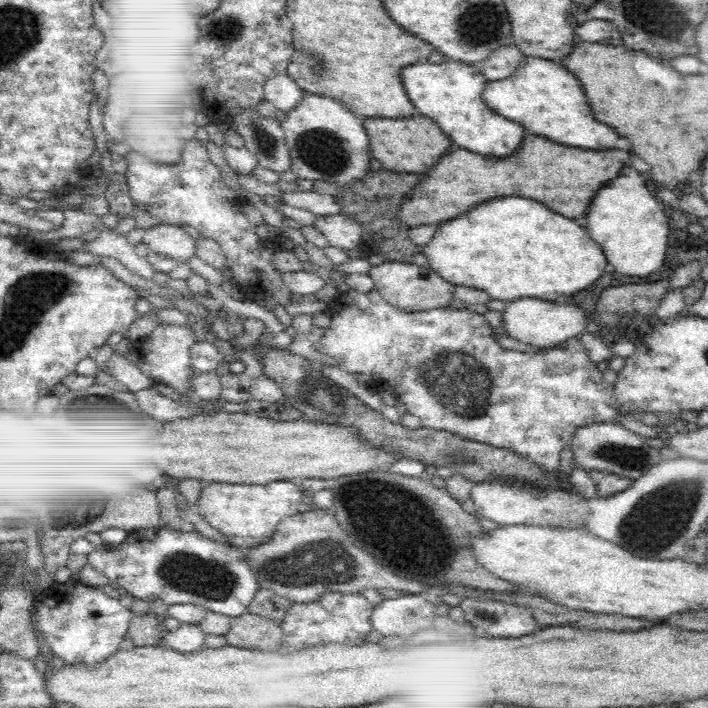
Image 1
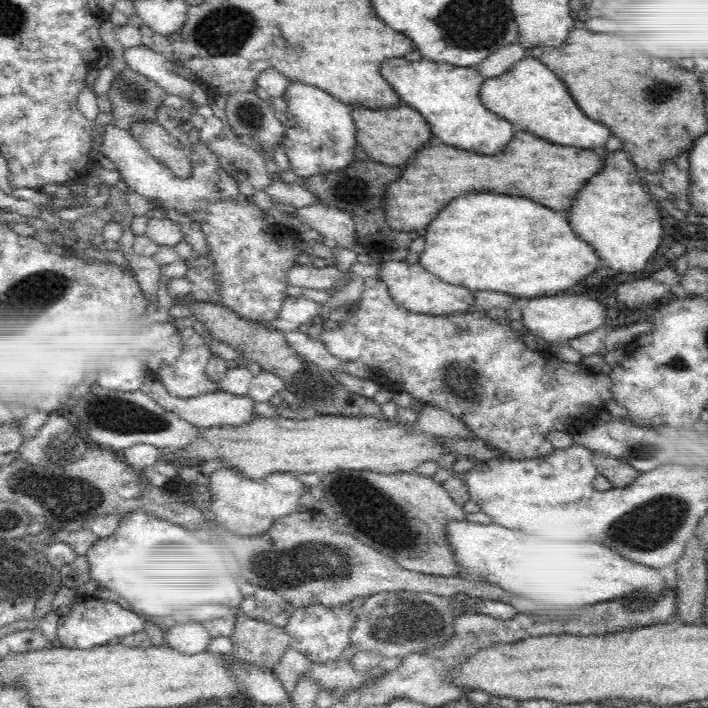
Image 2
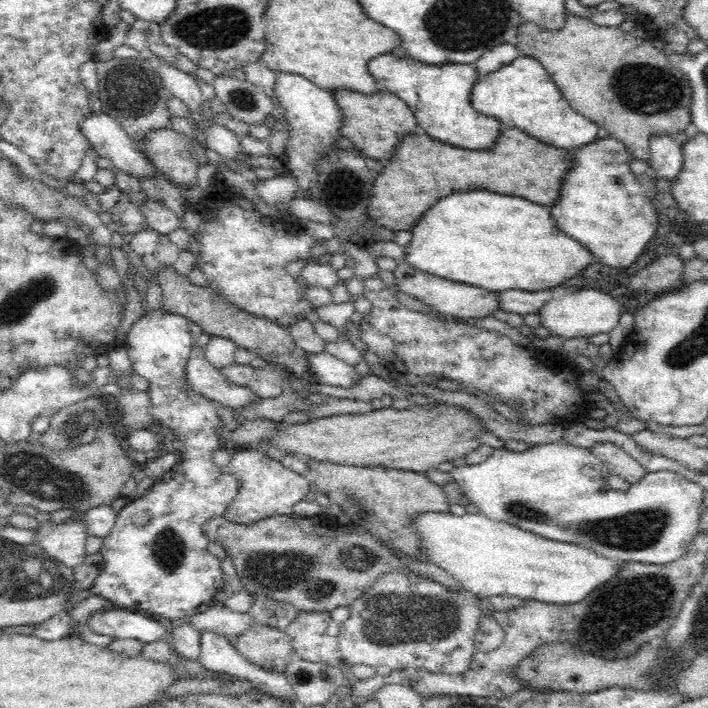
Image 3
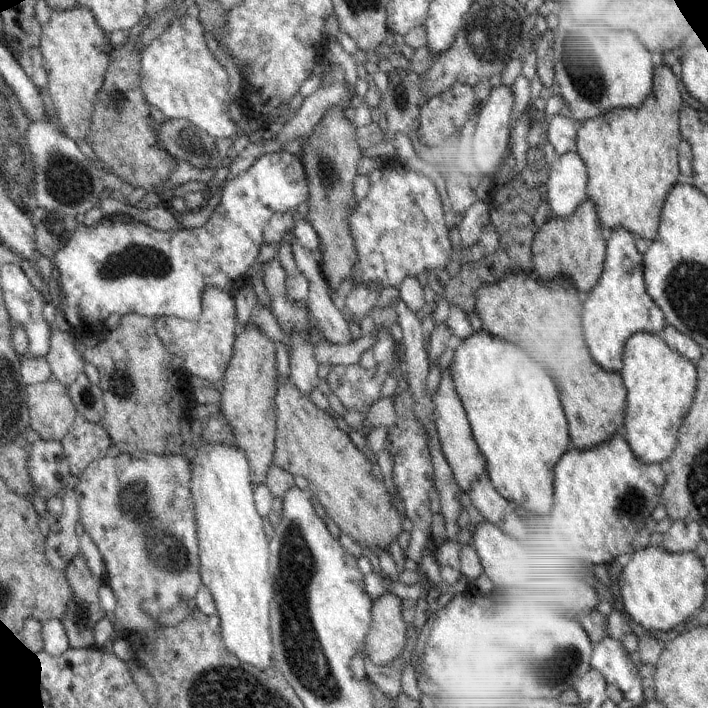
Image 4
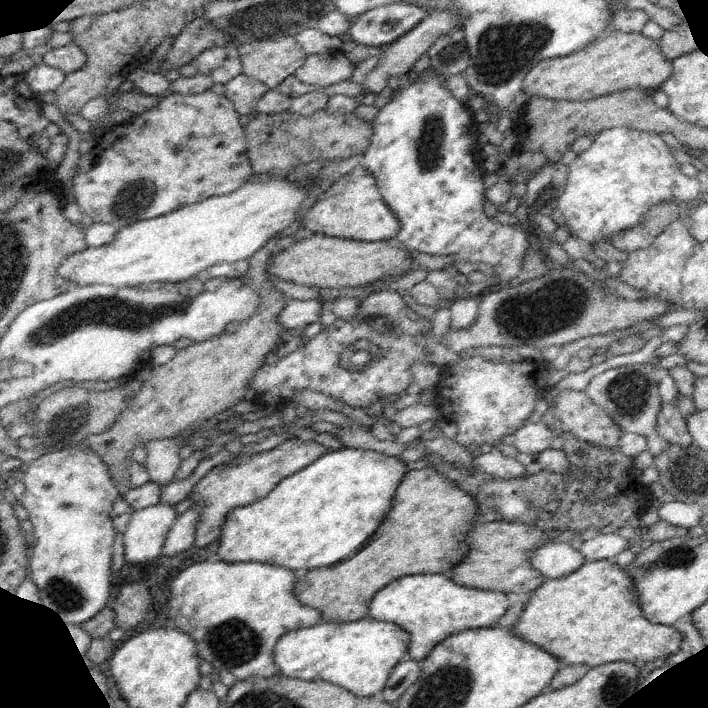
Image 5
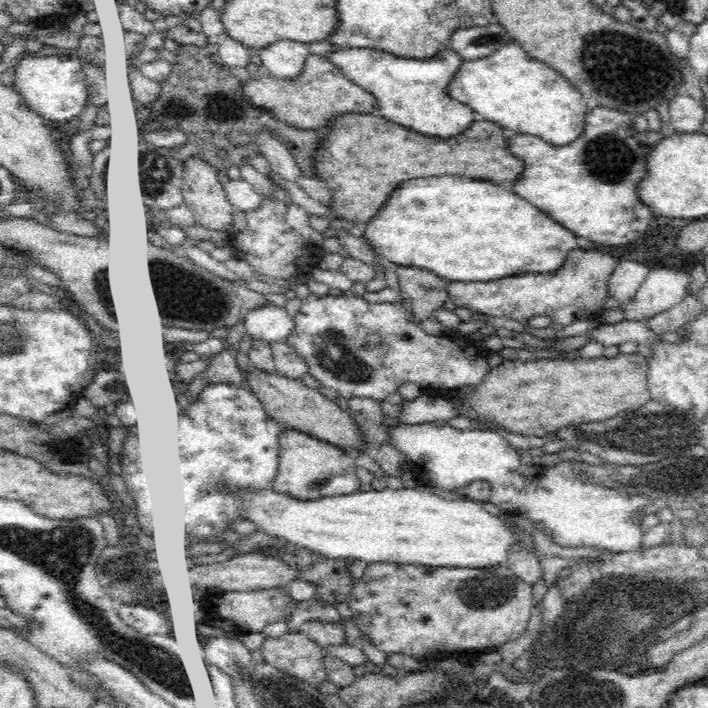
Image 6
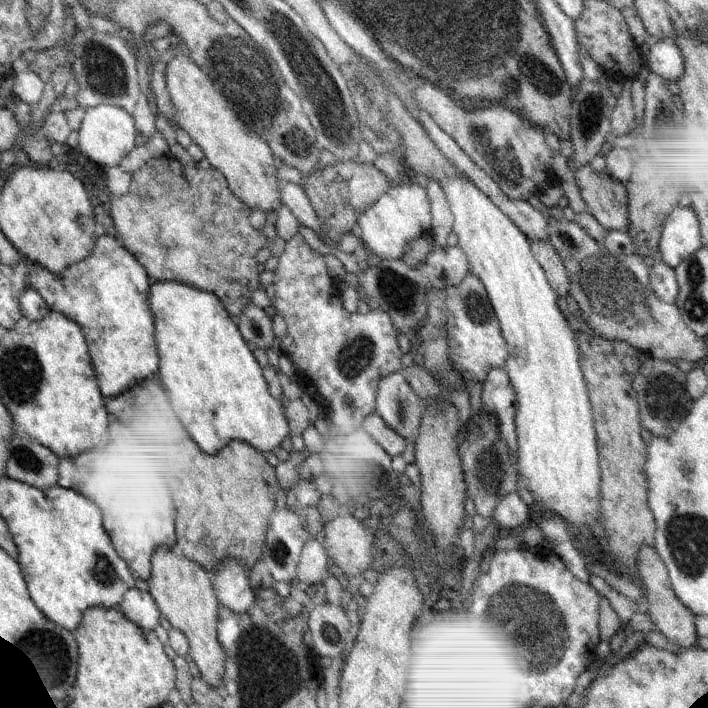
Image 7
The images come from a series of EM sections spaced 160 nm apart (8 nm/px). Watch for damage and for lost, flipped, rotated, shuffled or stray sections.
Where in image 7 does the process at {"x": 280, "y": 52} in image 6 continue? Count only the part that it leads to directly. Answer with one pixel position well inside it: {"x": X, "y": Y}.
{"x": 136, "y": 605}

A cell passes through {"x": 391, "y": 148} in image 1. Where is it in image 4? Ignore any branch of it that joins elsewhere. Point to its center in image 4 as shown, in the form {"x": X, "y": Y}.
{"x": 574, "y": 246}

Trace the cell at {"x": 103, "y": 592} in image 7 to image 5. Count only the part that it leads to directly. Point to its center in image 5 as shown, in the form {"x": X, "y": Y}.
{"x": 471, "y": 682}

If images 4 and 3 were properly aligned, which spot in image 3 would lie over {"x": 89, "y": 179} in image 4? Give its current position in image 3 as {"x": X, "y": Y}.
{"x": 80, "y": 514}

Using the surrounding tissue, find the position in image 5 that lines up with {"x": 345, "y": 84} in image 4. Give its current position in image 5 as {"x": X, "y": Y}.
{"x": 622, "y": 326}

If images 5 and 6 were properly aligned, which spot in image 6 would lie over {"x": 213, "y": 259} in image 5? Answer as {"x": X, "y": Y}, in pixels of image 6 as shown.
{"x": 440, "y": 505}

